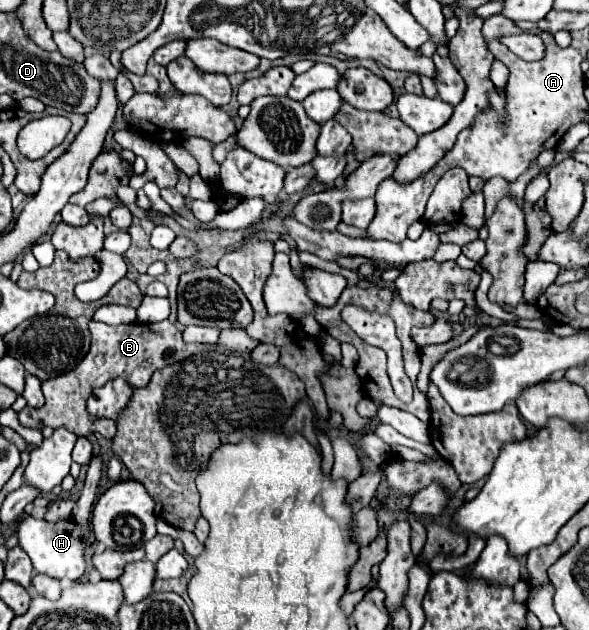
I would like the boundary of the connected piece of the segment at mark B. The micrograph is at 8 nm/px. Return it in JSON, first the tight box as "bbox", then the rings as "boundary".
{"bbox":[18,321,258,439],"boundary":[[[90,321],[90,333],[92,333],[92,343],[90,343],[90,351],[84,357],[84,361],[80,361],[76,369],[42,383],[42,393],[46,395],[46,403],[40,409],[24,407],[18,413],[22,427],[30,427],[30,429],[42,429],[46,425],[52,429],[66,427],[68,431],[72,431],[78,437],[88,437],[92,433],[98,433],[106,439],[114,439],[116,423],[112,423],[110,419],[92,419],[88,415],[86,401],[88,401],[88,395],[96,387],[112,381],[116,377],[122,377],[130,387],[144,387],[144,385],[148,385],[148,381],[156,369],[184,361],[204,349],[214,351],[214,349],[222,347],[230,353],[250,353],[258,345],[254,339],[250,339],[246,335],[244,329],[224,329],[218,337],[218,343],[214,343],[214,345],[186,343],[182,339],[182,331],[176,329],[170,321],[128,323],[128,325],[118,325],[118,327]]]}

